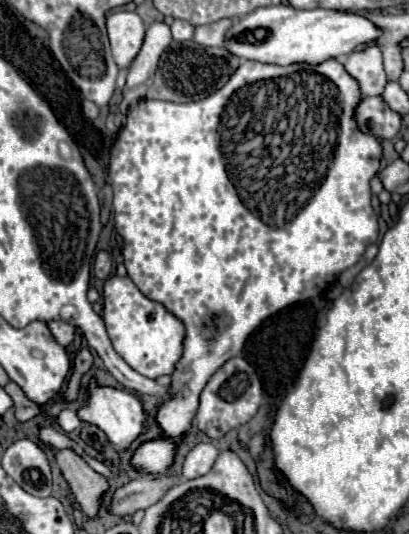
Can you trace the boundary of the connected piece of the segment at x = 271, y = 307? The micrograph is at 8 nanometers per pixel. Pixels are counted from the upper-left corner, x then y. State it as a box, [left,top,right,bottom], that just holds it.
[109,60,383,474]

